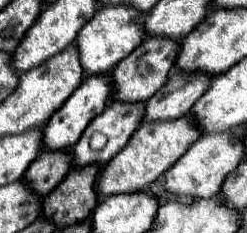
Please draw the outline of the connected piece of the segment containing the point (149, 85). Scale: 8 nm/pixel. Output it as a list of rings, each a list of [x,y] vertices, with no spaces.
[[[161,35],[145,37],[143,43],[113,69],[113,73],[111,73],[115,79],[113,99],[147,101],[149,97],[153,97],[153,93],[157,93],[163,87],[169,69],[173,67],[173,59],[177,59],[177,49],[179,49],[179,41],[175,41],[175,39],[161,37]]]

